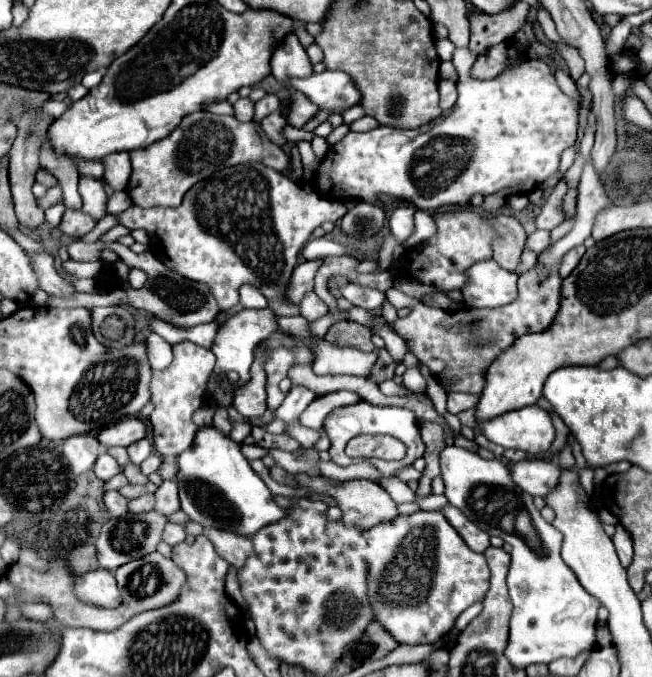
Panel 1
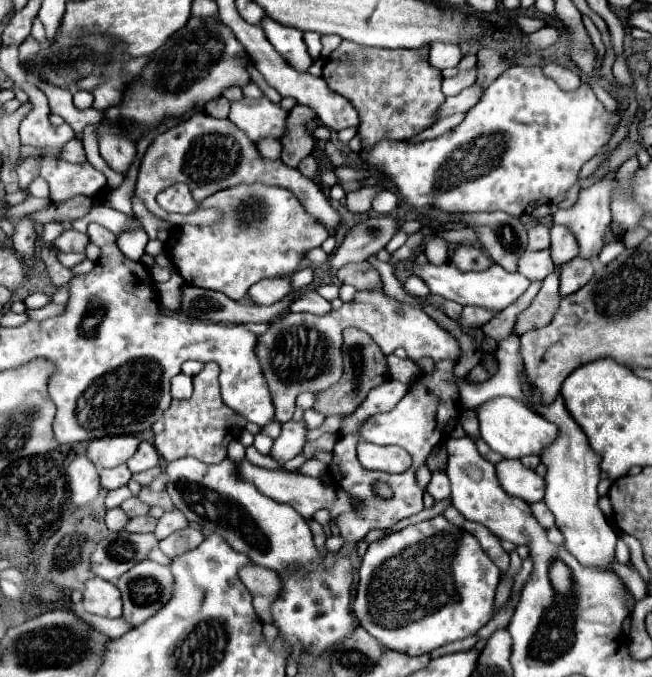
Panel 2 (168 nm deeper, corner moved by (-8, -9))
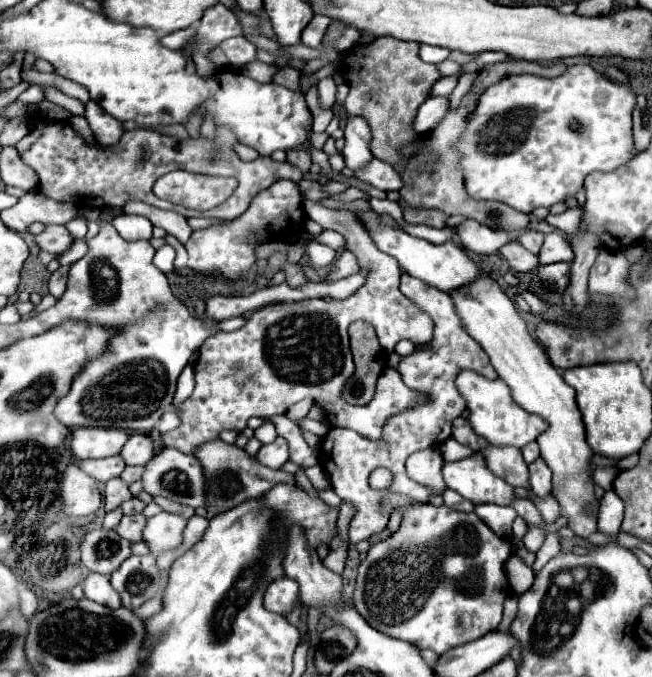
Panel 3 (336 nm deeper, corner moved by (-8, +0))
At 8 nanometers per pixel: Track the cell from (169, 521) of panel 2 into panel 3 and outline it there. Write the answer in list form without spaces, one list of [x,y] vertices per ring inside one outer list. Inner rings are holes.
[[[161,512],[147,520],[147,526],[143,530],[143,542],[149,546],[149,552],[153,556],[159,556],[167,550],[175,550],[181,544],[185,524],[185,518]]]

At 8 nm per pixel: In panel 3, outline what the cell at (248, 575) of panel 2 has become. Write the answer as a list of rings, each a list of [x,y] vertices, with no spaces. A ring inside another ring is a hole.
[[[279,578],[267,588],[263,604],[265,604],[265,608],[269,612],[285,616],[287,612],[293,610],[297,600],[299,600],[299,586],[297,586],[297,582],[291,580],[291,578]]]

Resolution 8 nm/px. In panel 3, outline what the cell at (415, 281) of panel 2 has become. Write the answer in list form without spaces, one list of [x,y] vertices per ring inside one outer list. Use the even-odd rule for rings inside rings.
[[[409,274],[401,276],[401,286],[399,288],[415,306],[419,306],[425,314],[429,314],[429,318],[435,324],[435,334],[425,344],[425,348],[415,348],[409,356],[401,356],[399,364],[395,366],[395,370],[401,374],[403,382],[409,388],[427,396],[427,400],[423,402],[421,408],[413,408],[413,410],[407,410],[403,414],[397,414],[397,416],[389,418],[389,422],[383,428],[383,436],[381,436],[379,442],[363,438],[355,430],[331,428],[329,434],[323,438],[323,444],[321,444],[323,468],[327,470],[327,474],[331,478],[333,490],[337,492],[337,496],[341,500],[351,502],[353,508],[357,510],[357,514],[355,514],[355,518],[351,520],[351,526],[349,526],[349,538],[355,544],[361,542],[361,540],[369,540],[373,534],[385,530],[387,520],[389,520],[387,514],[379,506],[379,502],[385,498],[387,492],[379,492],[379,490],[369,488],[371,470],[375,470],[375,468],[391,470],[391,474],[393,474],[393,482],[389,486],[391,492],[411,496],[419,502],[429,502],[431,490],[423,484],[413,482],[407,476],[405,460],[413,452],[437,446],[441,440],[445,442],[451,436],[451,422],[457,416],[461,416],[461,412],[465,410],[465,402],[455,388],[455,378],[461,370],[469,368],[469,370],[479,372],[485,378],[491,378],[491,380],[497,378],[497,372],[493,370],[493,366],[491,366],[487,354],[483,352],[483,348],[477,342],[473,342],[473,338],[469,338],[469,334],[463,330],[461,320],[455,314],[455,306],[445,292],[425,284],[423,280],[417,280],[417,278],[409,276]]]

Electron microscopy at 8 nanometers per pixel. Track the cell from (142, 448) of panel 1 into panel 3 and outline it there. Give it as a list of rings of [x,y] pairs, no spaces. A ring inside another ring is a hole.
[[[131,434],[129,442],[125,442],[121,450],[121,458],[129,466],[143,466],[153,458],[153,442],[147,434]]]

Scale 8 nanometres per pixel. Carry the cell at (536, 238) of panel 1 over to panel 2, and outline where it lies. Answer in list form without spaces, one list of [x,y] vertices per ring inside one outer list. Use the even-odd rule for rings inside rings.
[[[549,249],[545,251],[525,251],[519,259],[519,273],[527,279],[543,281],[553,271],[553,261],[549,259]]]

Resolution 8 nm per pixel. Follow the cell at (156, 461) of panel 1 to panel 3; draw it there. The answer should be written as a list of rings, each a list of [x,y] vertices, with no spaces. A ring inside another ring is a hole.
[[[127,466],[123,470],[123,474],[121,474],[121,480],[125,484],[133,484],[133,482],[137,482],[143,476],[143,470],[145,470],[145,466]]]

